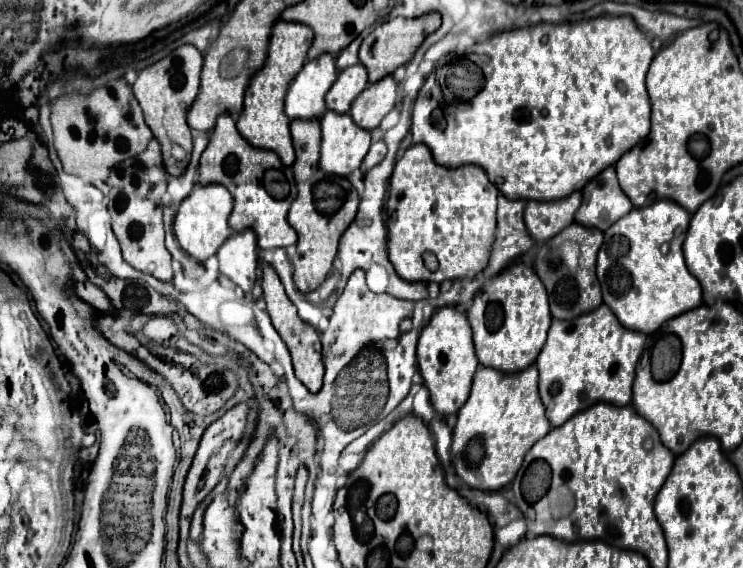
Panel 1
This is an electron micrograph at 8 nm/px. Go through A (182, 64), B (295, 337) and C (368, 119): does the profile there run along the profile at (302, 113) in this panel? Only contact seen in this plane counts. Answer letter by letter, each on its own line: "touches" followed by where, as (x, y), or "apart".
A: apart
B: apart
C: apart

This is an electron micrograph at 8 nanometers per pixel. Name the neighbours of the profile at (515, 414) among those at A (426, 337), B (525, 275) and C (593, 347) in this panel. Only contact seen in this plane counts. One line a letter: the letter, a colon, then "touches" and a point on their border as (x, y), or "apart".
A: touches (469, 390)
B: touches (502, 371)
C: touches (539, 397)

